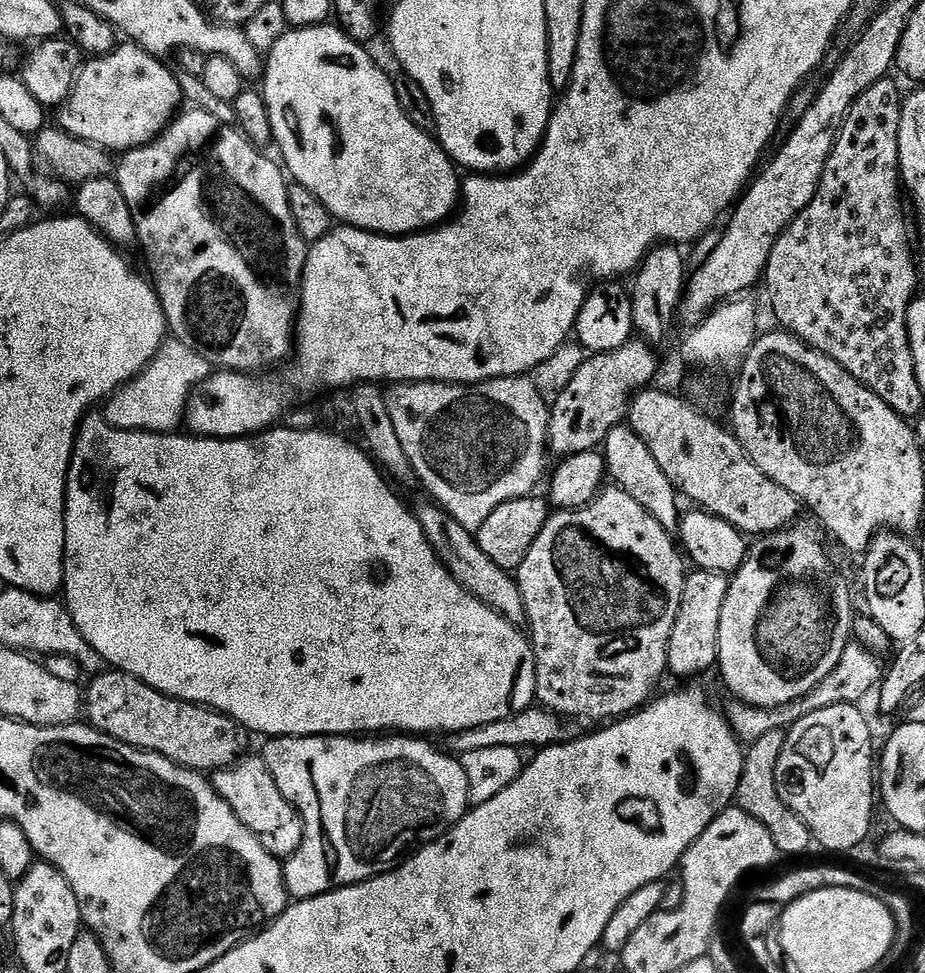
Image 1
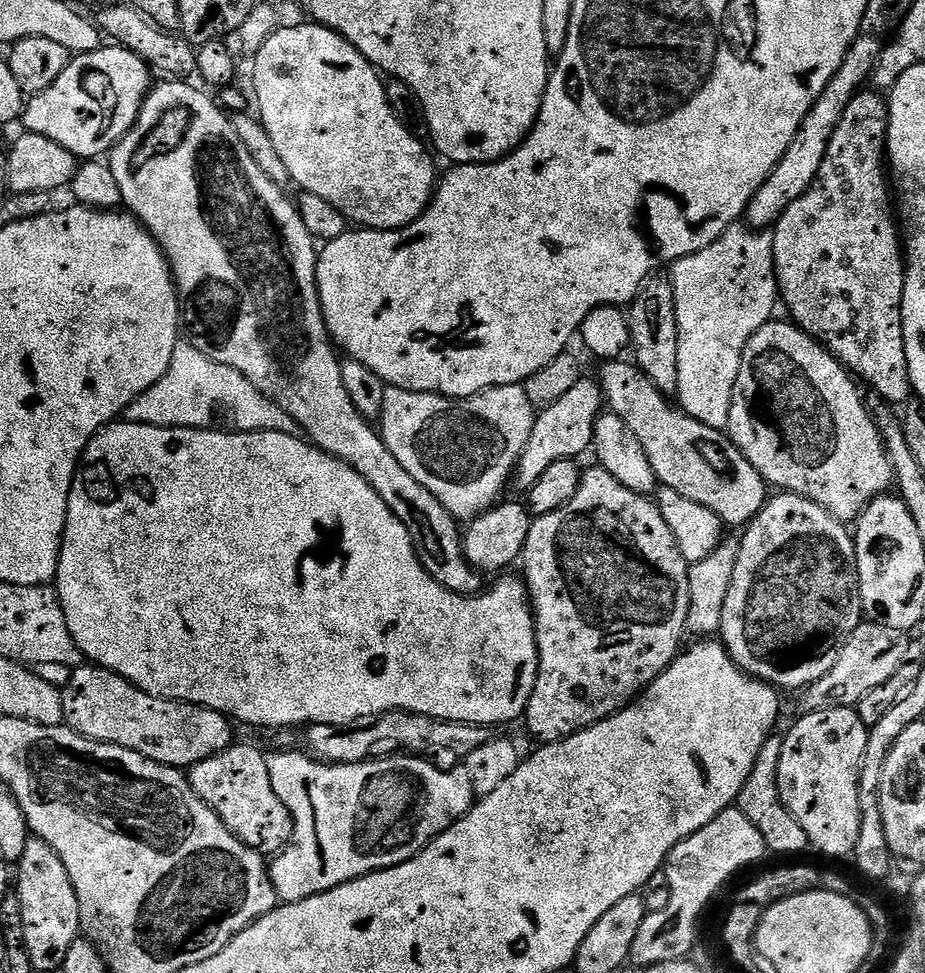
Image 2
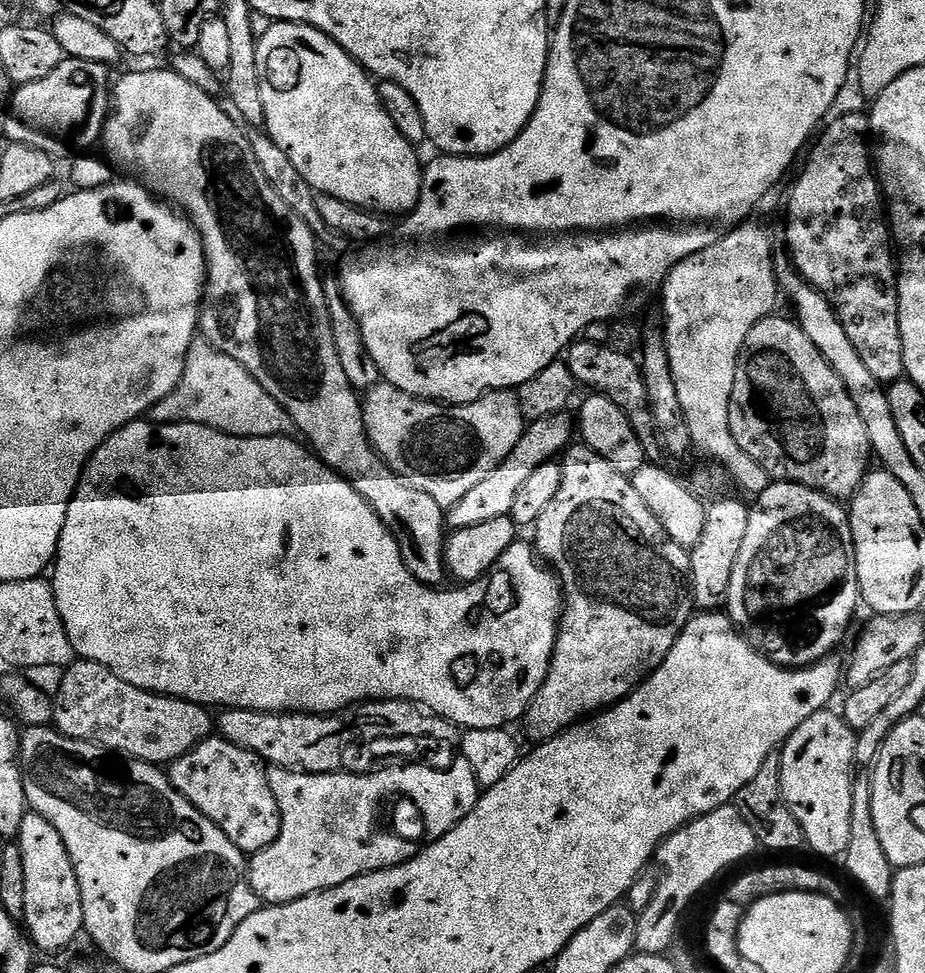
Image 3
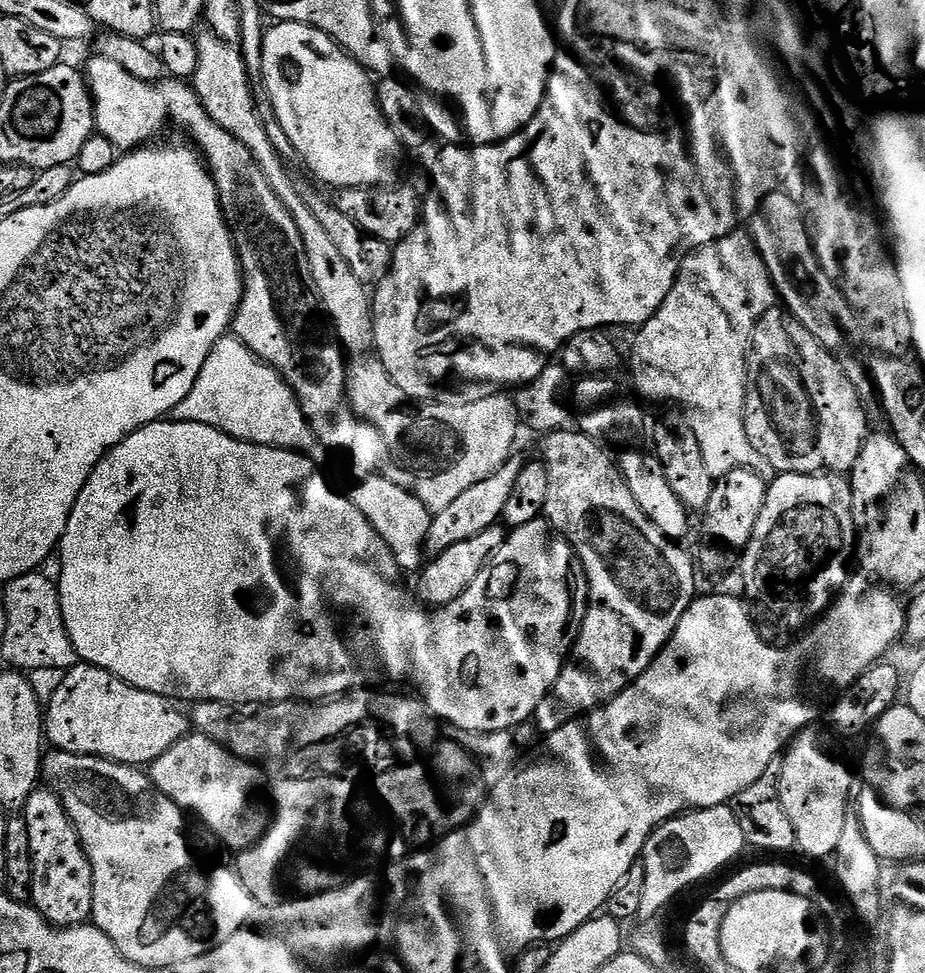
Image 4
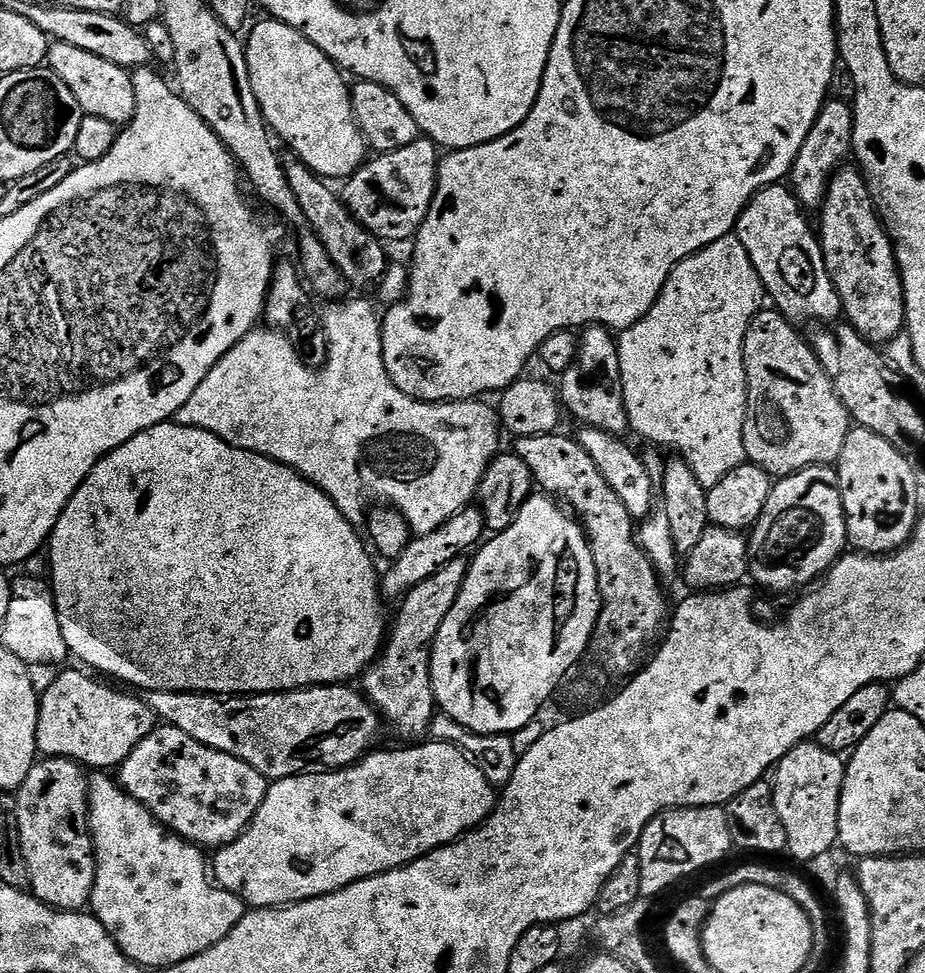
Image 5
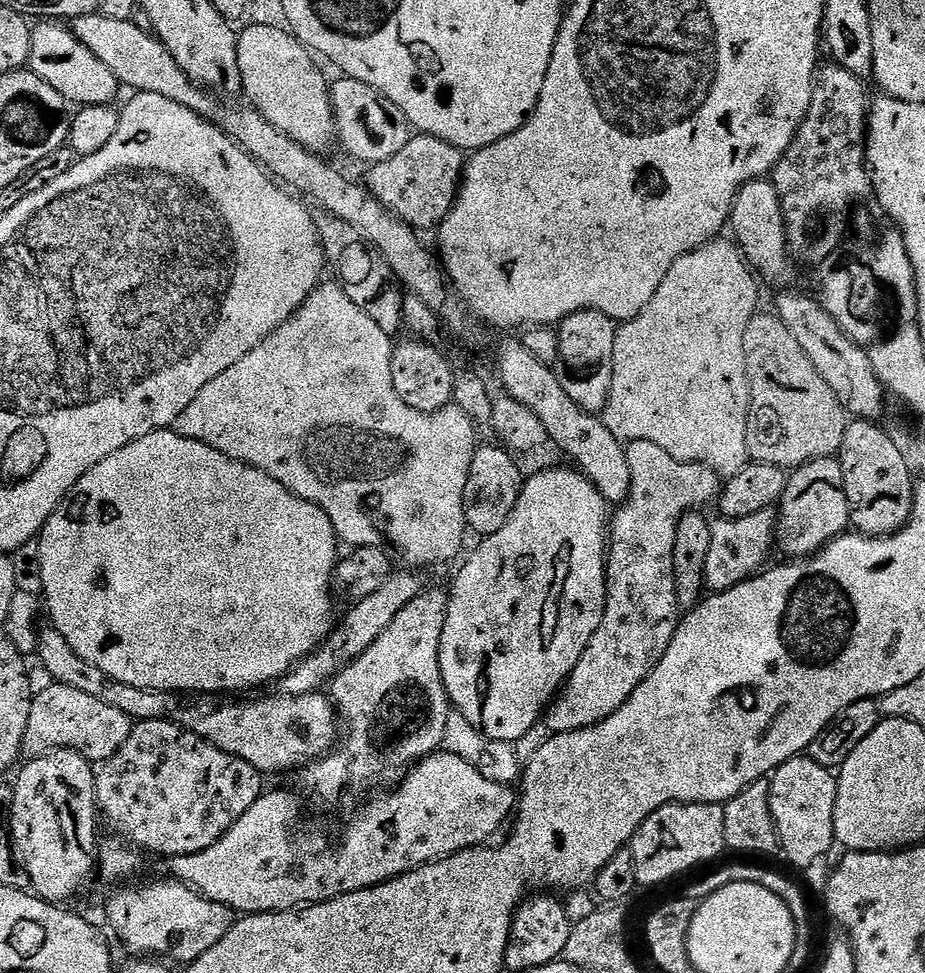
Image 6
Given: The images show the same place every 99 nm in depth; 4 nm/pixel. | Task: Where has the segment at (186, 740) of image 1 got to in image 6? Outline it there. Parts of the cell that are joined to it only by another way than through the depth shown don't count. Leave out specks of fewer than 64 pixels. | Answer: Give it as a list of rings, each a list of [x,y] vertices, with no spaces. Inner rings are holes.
[[[55,683],[50,690],[45,690],[42,694],[32,697],[23,755],[35,758],[45,755],[46,750],[67,750],[76,752],[79,756],[85,756],[93,765],[99,766],[105,760],[114,758],[114,754],[120,749],[122,742],[126,742],[126,738],[130,738],[133,723],[129,716],[122,714],[122,710],[117,710],[115,706],[106,706],[106,702],[93,698],[91,694],[82,694],[82,690],[74,690],[74,686],[62,686]]]

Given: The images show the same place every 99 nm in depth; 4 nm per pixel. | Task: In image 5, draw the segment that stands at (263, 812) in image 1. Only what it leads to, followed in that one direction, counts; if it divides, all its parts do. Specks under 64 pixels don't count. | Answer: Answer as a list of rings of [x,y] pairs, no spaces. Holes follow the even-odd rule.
[[[157,726],[146,738],[142,738],[142,742],[138,742],[130,758],[120,765],[118,783],[135,800],[142,802],[157,822],[165,824],[169,832],[175,832],[205,850],[219,850],[237,840],[248,829],[254,814],[258,814],[258,806],[262,806],[266,798],[270,781],[258,774],[254,766],[246,766],[246,762],[230,758],[230,754],[202,746],[202,742],[194,742],[190,734],[182,734],[182,730]]]

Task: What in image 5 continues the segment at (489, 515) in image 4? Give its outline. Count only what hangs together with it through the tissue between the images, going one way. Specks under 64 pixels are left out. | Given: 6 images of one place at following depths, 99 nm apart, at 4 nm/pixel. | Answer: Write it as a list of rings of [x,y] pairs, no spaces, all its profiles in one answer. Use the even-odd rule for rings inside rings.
[[[469,506],[442,526],[438,526],[438,530],[425,536],[409,539],[406,550],[402,550],[402,554],[387,565],[388,573],[383,573],[383,595],[402,598],[414,586],[418,586],[420,582],[426,582],[426,578],[430,578],[430,574],[438,574],[438,570],[442,570],[442,566],[446,566],[446,562],[454,562],[465,554],[471,553],[485,539],[485,536],[483,511],[479,507]]]

